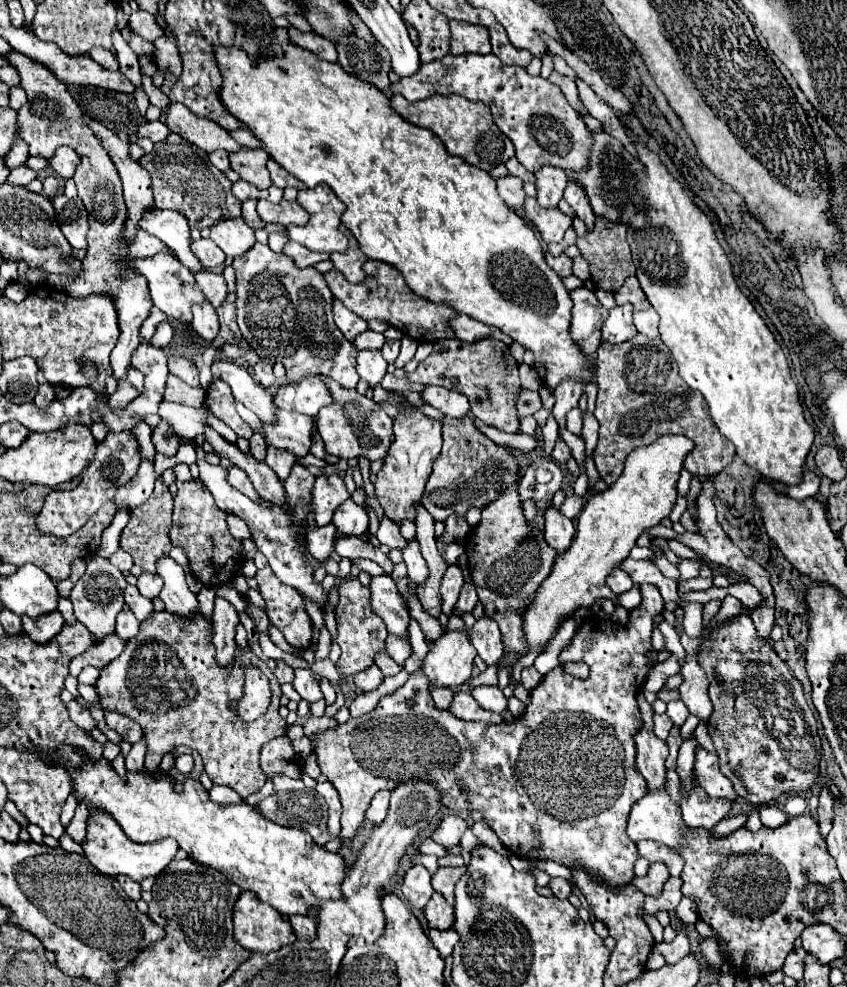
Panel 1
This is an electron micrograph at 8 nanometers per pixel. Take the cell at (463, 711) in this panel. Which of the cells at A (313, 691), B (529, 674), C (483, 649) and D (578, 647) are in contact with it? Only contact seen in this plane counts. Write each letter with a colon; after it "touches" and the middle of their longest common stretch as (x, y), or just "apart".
A: apart
B: apart
C: apart
D: touches (472, 720)

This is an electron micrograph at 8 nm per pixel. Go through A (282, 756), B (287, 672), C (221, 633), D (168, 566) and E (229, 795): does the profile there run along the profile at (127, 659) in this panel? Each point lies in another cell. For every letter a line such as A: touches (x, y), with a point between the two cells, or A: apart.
A: touches (260, 752)
B: touches (275, 676)
C: touches (214, 650)
D: touches (179, 615)
E: touches (230, 787)

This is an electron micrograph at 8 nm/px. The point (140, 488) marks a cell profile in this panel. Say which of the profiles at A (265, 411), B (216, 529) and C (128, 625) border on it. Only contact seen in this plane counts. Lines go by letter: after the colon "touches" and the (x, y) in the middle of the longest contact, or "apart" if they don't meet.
A: apart
B: apart
C: apart

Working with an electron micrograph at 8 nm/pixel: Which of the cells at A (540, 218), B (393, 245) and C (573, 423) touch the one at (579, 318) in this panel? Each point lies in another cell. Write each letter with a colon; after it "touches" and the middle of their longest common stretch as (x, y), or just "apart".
A: apart
B: touches (570, 326)
C: apart

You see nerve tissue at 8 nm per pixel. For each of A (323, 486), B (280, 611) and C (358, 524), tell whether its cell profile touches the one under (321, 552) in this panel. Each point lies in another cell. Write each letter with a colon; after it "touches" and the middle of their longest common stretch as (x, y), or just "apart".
A: touches (320, 526)
B: apart
C: touches (334, 527)

